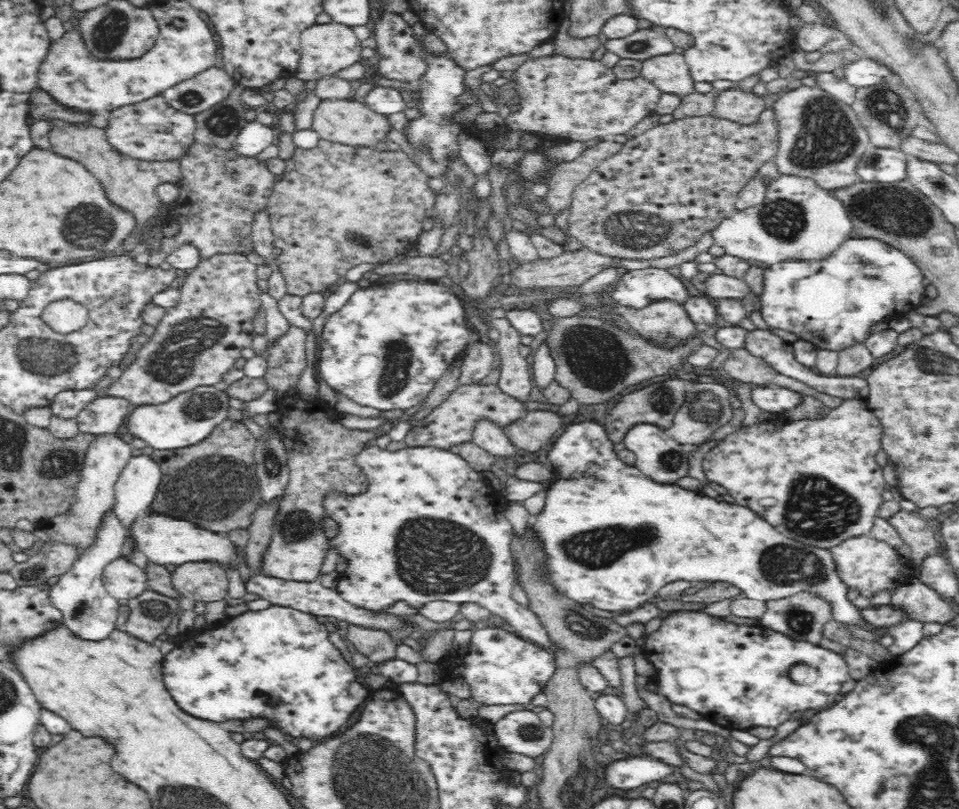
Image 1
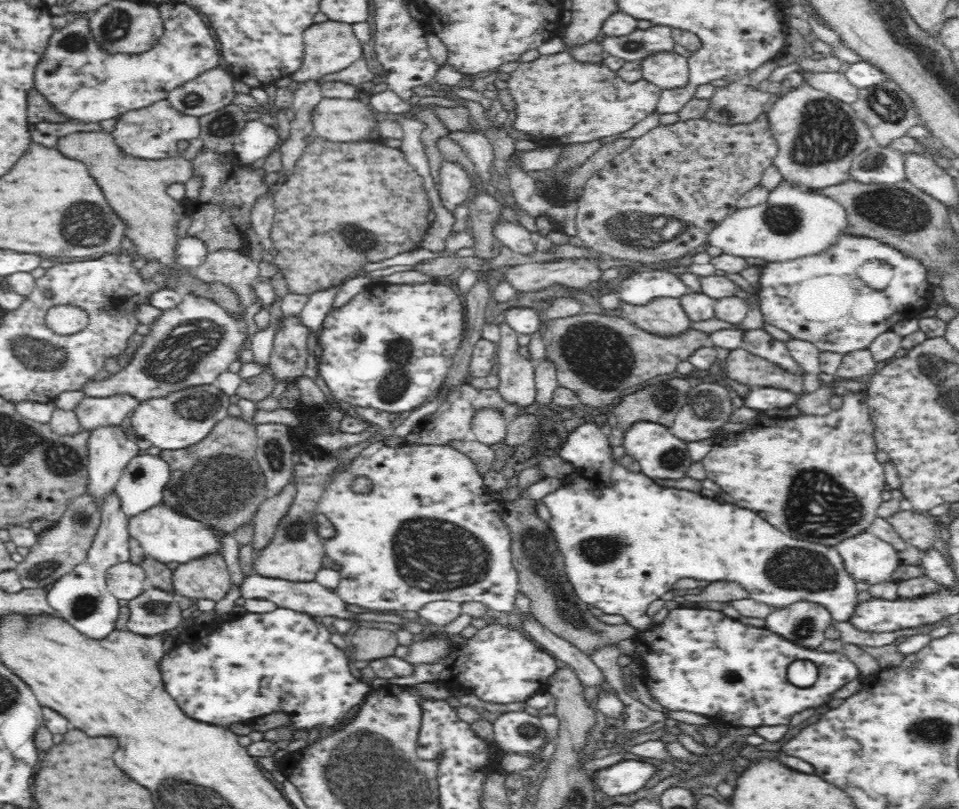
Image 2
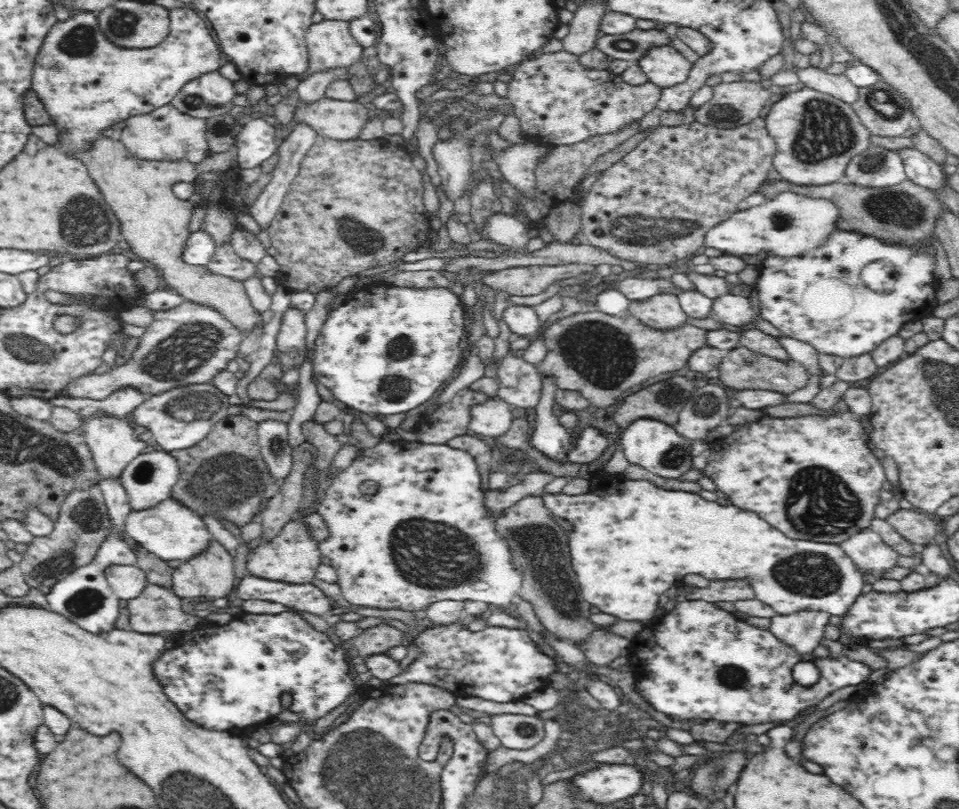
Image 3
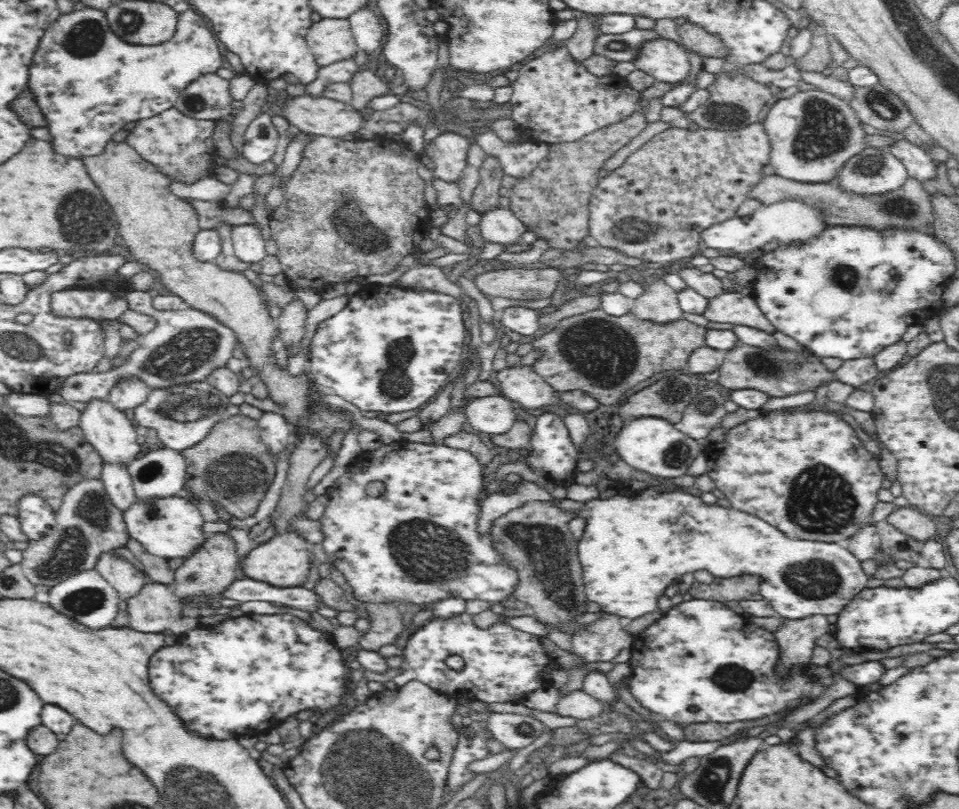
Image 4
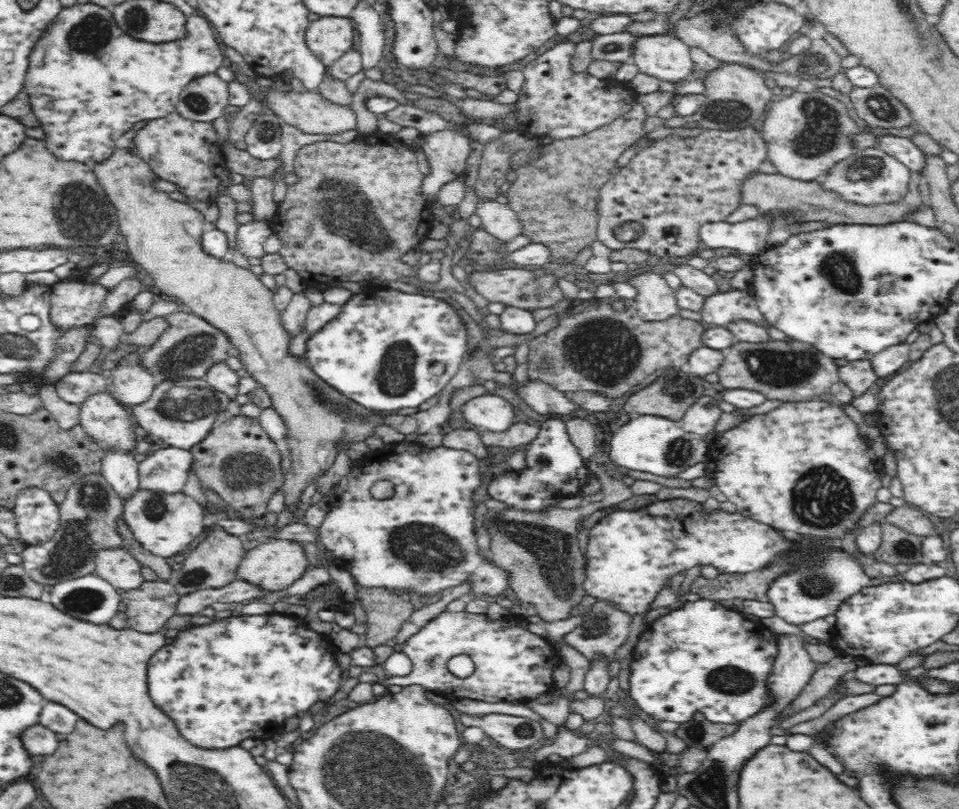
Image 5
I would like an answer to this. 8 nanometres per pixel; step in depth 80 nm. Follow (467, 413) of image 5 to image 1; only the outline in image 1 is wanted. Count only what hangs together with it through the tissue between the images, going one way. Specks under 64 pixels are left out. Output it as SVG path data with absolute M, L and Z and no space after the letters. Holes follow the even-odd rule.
M480 422L475 426L472 442L496 458L508 460L518 454L519 448L510 442L504 430L490 422Z

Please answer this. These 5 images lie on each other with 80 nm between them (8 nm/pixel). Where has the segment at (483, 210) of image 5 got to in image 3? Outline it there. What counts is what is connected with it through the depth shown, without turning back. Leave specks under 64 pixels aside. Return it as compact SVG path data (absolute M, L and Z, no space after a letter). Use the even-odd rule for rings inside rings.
M504 213L488 219L486 231L493 242L508 246L516 252L524 250L530 242L528 228L514 216Z

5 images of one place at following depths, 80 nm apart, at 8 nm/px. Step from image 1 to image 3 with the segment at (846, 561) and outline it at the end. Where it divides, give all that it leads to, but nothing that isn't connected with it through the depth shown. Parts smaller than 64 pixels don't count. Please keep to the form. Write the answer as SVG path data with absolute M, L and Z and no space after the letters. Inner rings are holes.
M870 528L843 540L839 547L852 562L852 567L862 576L864 574L886 576L887 572L880 572L878 566L880 568L886 566L890 570L898 564L897 559L900 556L898 552L892 550L891 545L882 542L882 537Z

